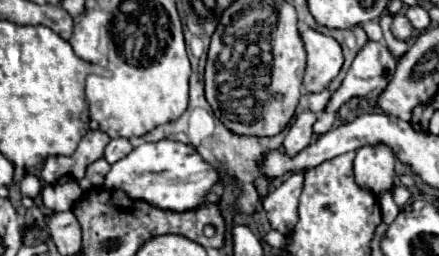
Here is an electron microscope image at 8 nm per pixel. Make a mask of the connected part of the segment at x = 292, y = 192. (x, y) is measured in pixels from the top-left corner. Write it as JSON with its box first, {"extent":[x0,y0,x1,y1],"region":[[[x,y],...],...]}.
{"extent":[264,171,304,237],"region":[[[304,171],[292,173],[278,189],[274,189],[264,199],[264,211],[268,215],[272,229],[280,231],[286,237],[290,235],[290,229],[294,229],[298,221],[298,197],[302,193],[302,181]]]}

